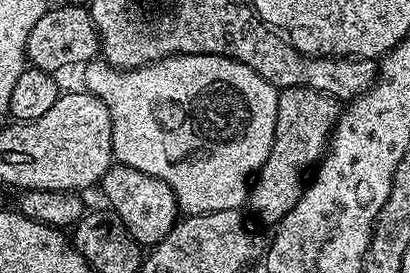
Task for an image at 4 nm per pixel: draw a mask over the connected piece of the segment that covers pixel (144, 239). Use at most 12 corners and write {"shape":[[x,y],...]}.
{"shape":[[125,164],[103,178],[107,207],[141,246],[181,215],[169,184]]}

